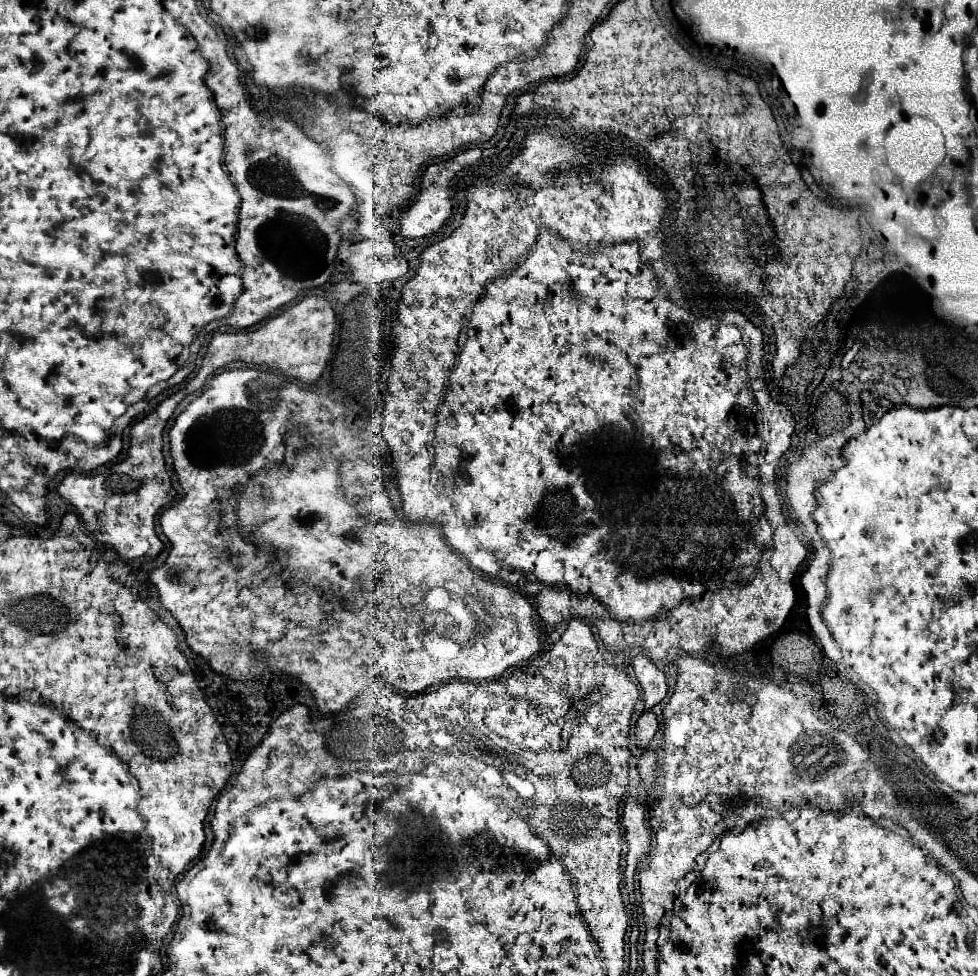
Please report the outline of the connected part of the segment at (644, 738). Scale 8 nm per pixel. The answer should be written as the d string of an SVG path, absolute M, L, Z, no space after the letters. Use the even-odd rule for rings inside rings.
M652 711L642 713L642 717L638 719L638 725L636 725L636 735L634 735L638 749L646 749L648 747L648 743L652 741L656 729L658 729L656 715Z

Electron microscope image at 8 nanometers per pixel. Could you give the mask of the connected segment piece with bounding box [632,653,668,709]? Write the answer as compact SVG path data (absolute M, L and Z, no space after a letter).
M638 653L634 657L632 667L634 667L636 679L644 691L644 707L652 709L656 703L660 703L666 697L666 691L668 691L666 677L644 653Z

